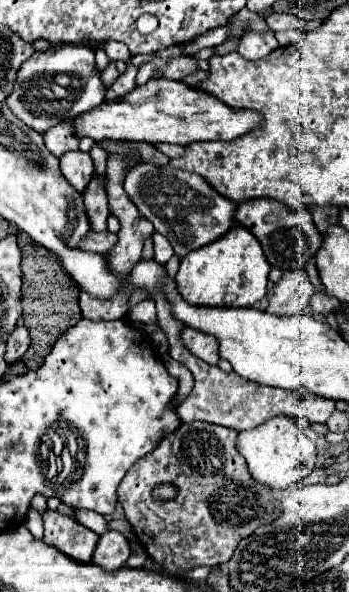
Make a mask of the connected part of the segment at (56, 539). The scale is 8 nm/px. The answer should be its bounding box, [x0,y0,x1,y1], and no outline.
[44,508,100,562]

